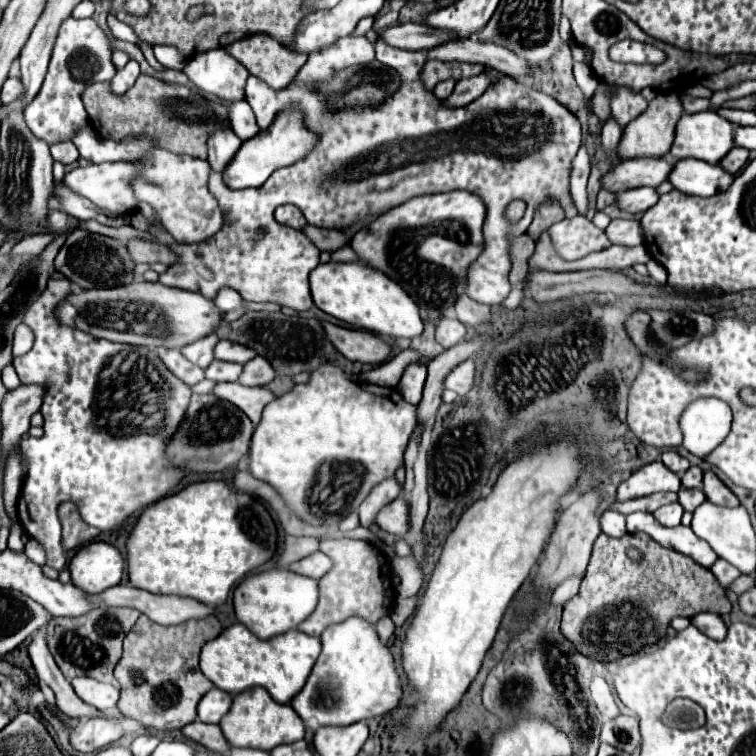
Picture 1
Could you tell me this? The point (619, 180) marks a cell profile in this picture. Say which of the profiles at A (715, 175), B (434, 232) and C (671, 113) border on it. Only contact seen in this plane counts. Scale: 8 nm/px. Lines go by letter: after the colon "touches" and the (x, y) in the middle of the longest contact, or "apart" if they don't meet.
A: touches (671, 170)
B: apart
C: touches (643, 156)

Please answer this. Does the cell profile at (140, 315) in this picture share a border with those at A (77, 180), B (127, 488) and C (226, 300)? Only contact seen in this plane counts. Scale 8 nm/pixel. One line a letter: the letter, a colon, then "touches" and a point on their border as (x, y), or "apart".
A: apart
B: touches (94, 335)
C: touches (217, 306)

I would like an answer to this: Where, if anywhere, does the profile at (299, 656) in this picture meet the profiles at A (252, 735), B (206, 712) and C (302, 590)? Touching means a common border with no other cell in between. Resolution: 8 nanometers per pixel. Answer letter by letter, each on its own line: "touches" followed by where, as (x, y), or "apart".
A: touches (266, 690)
B: touches (223, 690)
C: touches (260, 637)

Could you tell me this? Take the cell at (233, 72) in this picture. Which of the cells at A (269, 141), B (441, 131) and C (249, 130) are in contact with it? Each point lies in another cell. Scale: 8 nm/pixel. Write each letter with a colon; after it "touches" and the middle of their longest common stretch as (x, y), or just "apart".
A: apart
B: touches (244, 86)
C: touches (236, 100)

